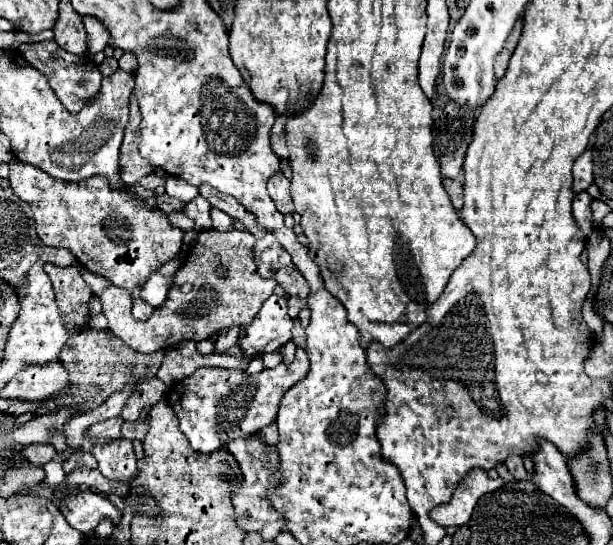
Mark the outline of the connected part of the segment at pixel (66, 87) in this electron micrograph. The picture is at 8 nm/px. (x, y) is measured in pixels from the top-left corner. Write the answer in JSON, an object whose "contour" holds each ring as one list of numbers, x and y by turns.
{"contour":[[54,40,52,42,36,42,36,44,22,44,20,54,26,58,28,64,32,64,34,68,38,68,46,80,50,82,52,90,56,92,56,96,60,98,60,102,64,104,64,108,70,114,78,114,82,110,82,106,96,96,96,92,100,90,100,82,102,82,102,72,100,68,94,64,94,60,90,58,88,52,84,54,70,54,64,52]]}

